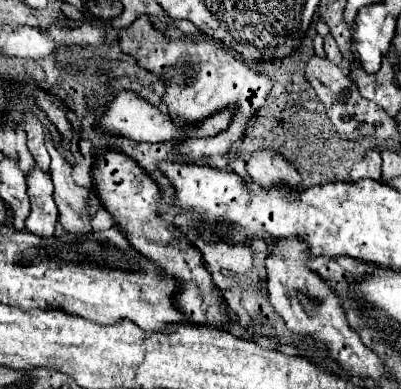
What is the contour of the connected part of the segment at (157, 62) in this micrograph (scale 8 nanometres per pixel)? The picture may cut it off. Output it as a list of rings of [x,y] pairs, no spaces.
[[[139,16],[131,26],[119,30],[119,46],[125,54],[133,56],[139,66],[149,72],[161,72],[165,80],[165,94],[163,102],[169,108],[169,114],[183,122],[195,124],[203,118],[219,112],[231,104],[239,104],[239,116],[235,124],[217,138],[201,138],[201,140],[185,140],[177,146],[183,156],[193,158],[193,162],[201,164],[207,156],[223,156],[237,150],[243,140],[243,128],[247,126],[249,118],[265,104],[267,94],[273,88],[273,82],[267,74],[259,72],[253,64],[245,62],[243,58],[235,56],[229,48],[219,42],[207,40],[173,40],[167,38],[163,32],[155,30],[147,16]]]

